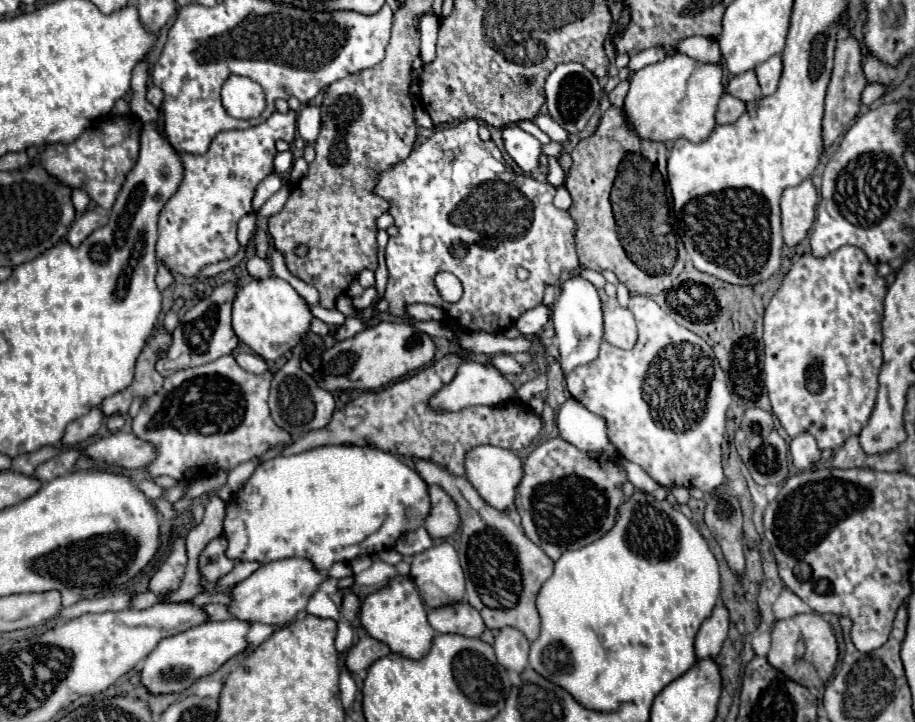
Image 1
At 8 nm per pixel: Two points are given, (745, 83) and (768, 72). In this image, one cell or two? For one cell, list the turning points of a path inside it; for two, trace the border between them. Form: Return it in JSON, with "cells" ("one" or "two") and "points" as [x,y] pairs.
{"cells":"two","points":[[754,69],[763,97]]}

